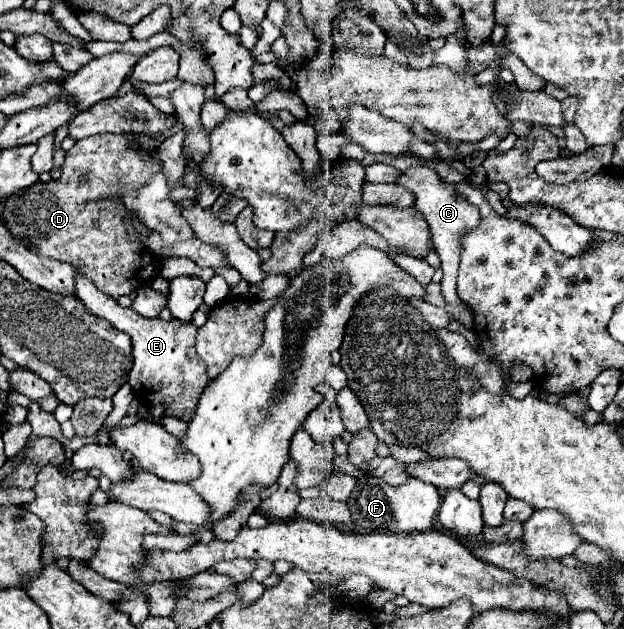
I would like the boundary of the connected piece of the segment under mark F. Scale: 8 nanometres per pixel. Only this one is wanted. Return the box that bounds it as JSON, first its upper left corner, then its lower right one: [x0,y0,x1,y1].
[347,478,441,532]

